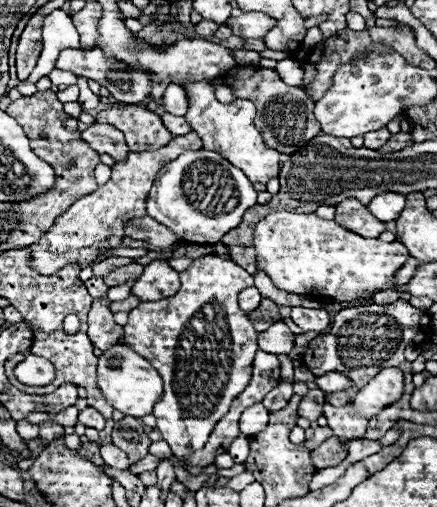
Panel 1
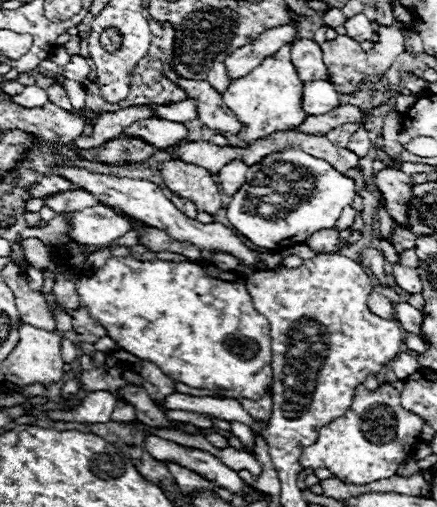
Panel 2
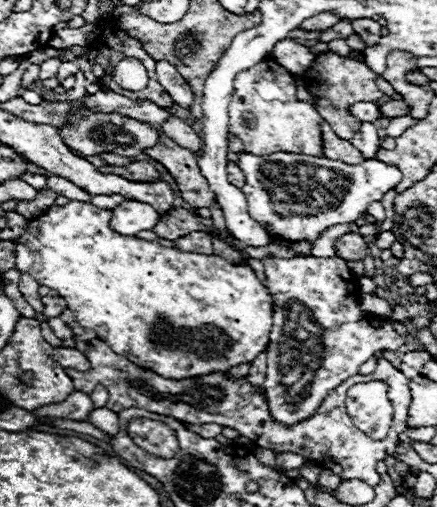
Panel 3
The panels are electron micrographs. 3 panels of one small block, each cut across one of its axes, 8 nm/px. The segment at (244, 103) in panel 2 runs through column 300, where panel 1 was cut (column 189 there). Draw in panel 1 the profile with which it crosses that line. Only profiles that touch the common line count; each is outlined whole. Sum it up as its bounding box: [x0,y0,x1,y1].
[182,80,280,184]

